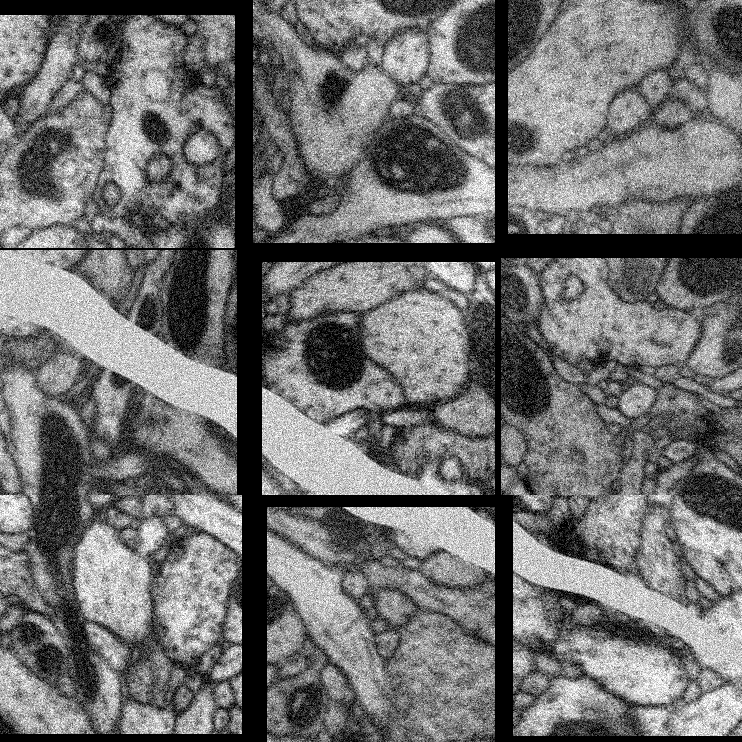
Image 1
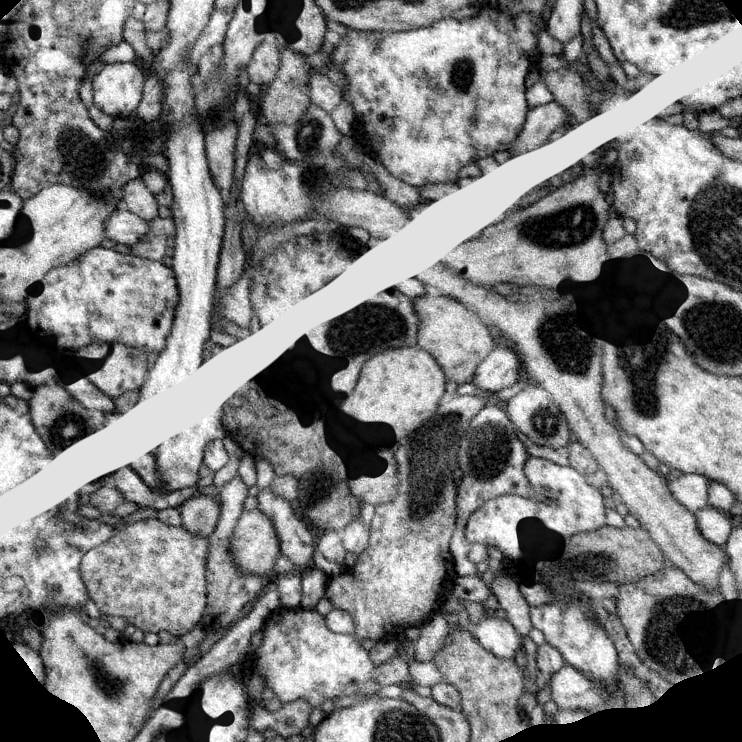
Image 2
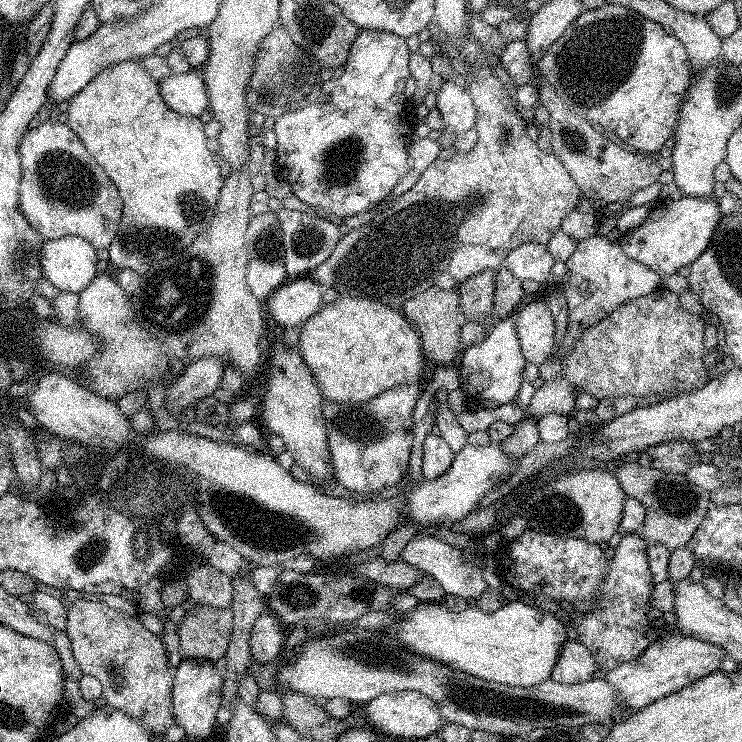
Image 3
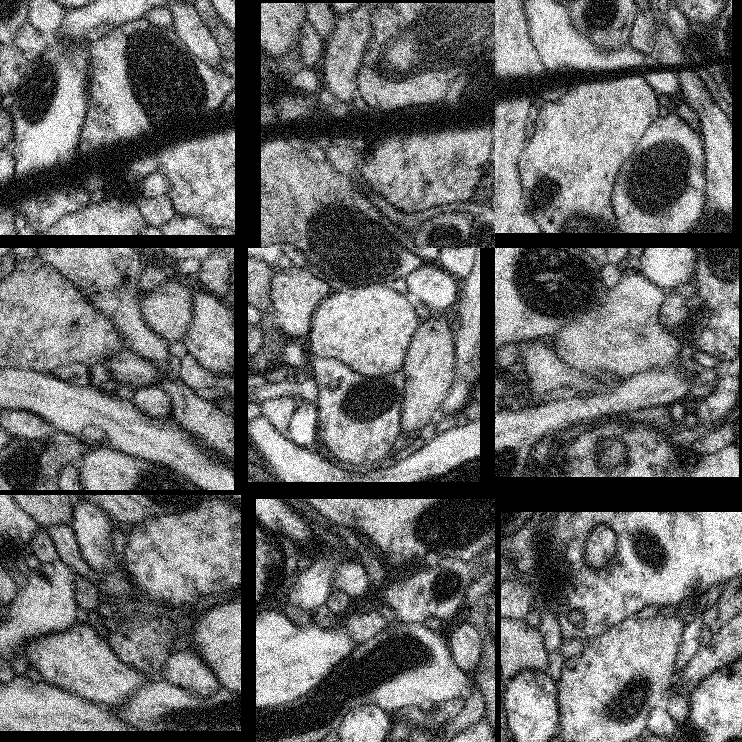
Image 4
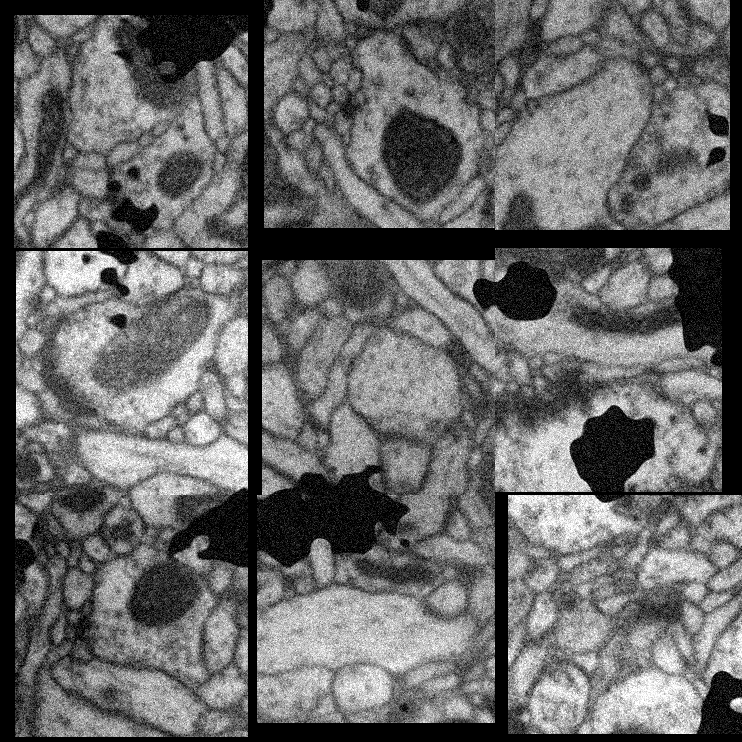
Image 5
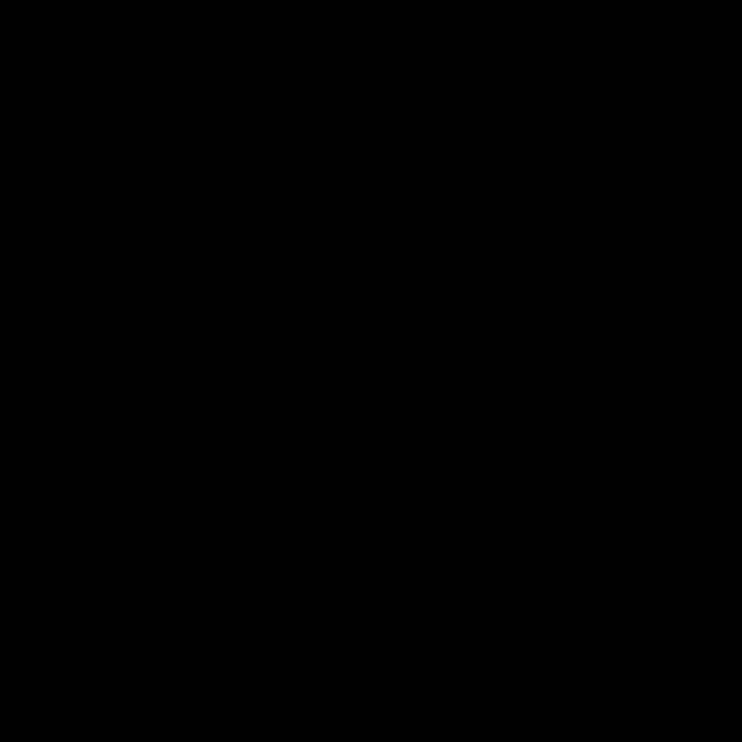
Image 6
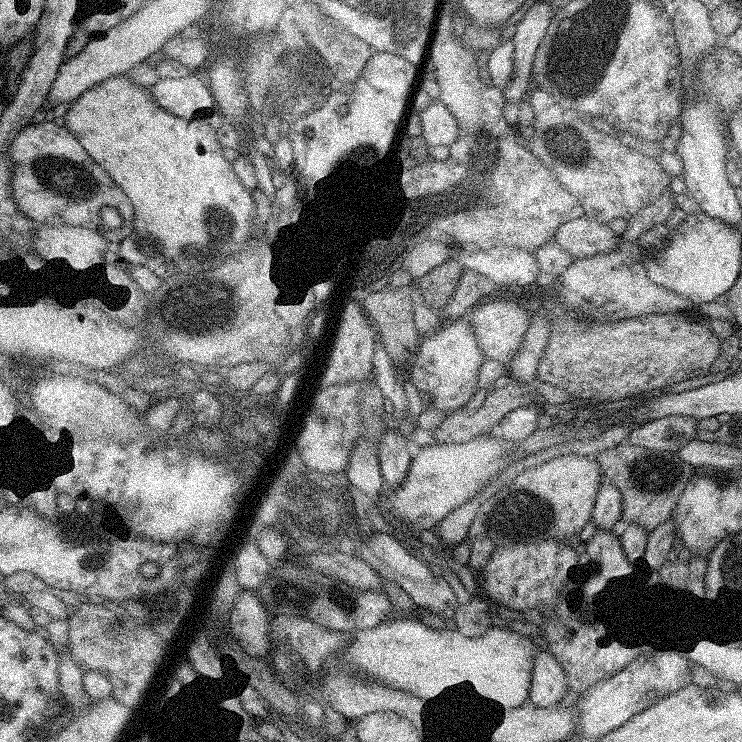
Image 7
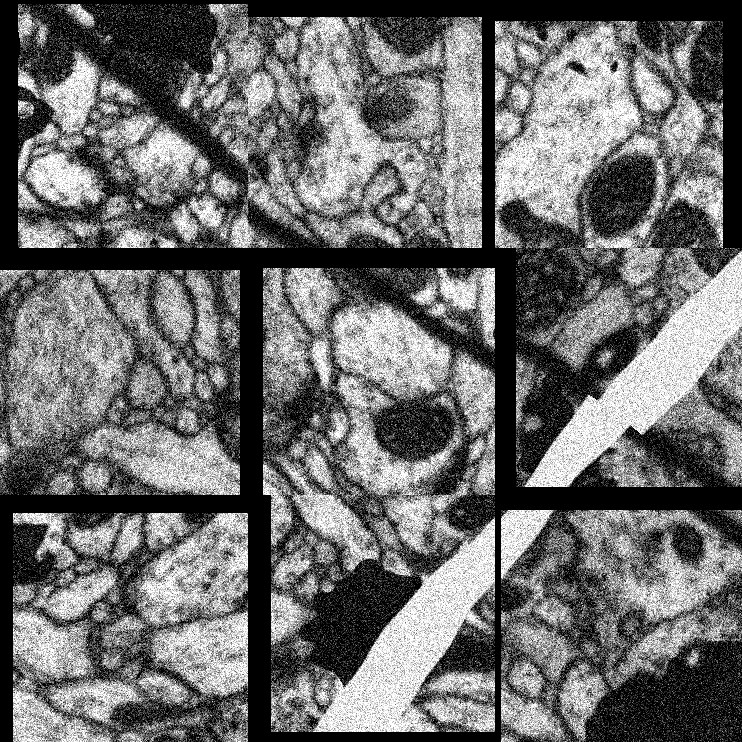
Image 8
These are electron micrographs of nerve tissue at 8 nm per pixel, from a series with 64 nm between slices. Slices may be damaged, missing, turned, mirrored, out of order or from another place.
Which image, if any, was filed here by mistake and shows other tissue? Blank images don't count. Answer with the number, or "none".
none

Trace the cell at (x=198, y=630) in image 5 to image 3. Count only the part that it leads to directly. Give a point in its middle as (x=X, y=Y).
(x=618, y=635)

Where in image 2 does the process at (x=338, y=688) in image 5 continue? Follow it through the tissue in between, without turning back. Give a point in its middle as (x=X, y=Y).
(x=116, y=88)

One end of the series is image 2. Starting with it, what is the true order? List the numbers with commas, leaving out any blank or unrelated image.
2, 8, 1, 4, 3, 7, 5

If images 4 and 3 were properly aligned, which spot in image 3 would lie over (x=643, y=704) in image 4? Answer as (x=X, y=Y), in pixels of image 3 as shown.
(x=104, y=675)

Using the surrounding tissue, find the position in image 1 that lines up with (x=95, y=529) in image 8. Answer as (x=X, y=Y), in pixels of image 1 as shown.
(x=282, y=701)

